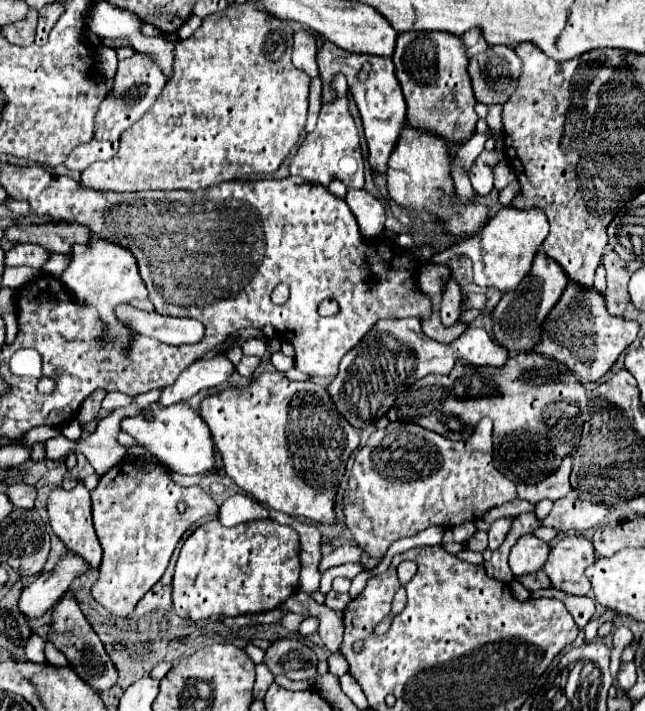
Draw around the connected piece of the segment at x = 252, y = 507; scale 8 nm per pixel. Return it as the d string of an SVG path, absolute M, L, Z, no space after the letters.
M237 494L237 496L229 496L219 506L217 518L223 526L237 526L237 524L249 524L257 520L267 520L269 512L265 506L261 506L253 498Z

